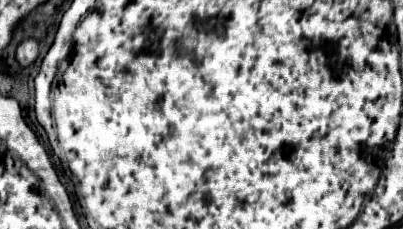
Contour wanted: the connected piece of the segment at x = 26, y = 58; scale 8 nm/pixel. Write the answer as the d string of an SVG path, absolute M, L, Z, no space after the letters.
M24 40L16 50L18 64L22 68L28 68L30 64L34 64L36 58L38 58L38 42L36 40Z

